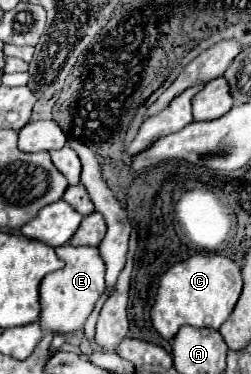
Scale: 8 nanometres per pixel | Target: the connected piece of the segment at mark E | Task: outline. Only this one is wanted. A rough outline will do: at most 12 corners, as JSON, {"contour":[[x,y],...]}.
{"contour":[[65,243],[41,281],[39,325],[79,331],[105,293],[97,247]]}

